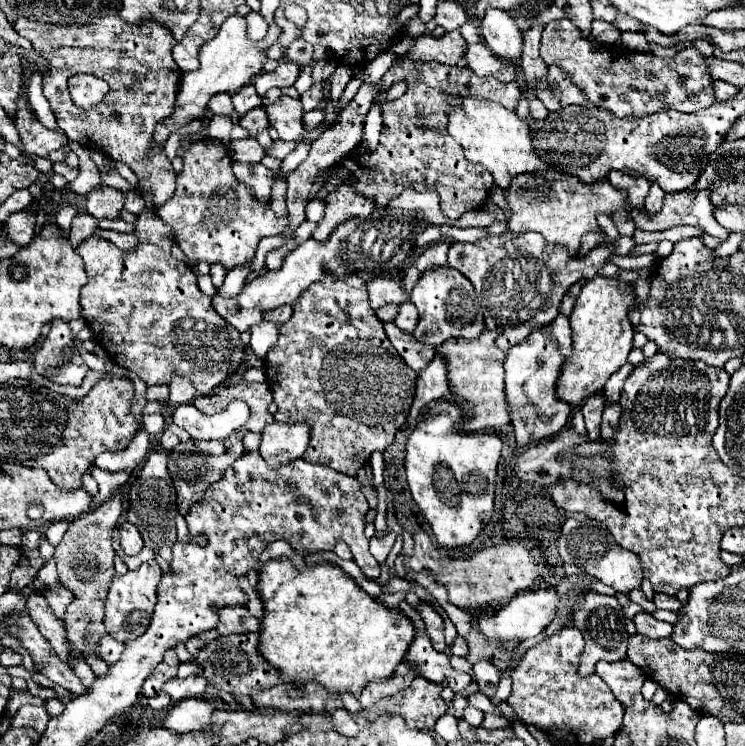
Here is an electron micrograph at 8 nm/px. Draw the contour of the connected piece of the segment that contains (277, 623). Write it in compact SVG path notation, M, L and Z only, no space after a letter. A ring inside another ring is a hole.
M275 558L275 560L269 560L261 566L261 574L259 574L259 590L261 590L261 600L263 600L263 608L265 608L265 616L261 618L261 644L259 644L259 650L261 654L267 658L269 664L273 664L277 670L281 670L281 674L285 674L285 680L289 682L299 682L301 686L307 682L307 680L315 680L319 684L323 684L329 692L353 692L355 696L359 696L361 688L369 682L379 682L387 676L393 674L393 670L397 668L397 664L403 662L405 654L407 654L407 648L411 644L411 640L415 638L415 626L413 622L399 610L399 608L389 608L389 606L383 606L381 602L377 602L373 596L369 596L363 588L359 588L355 584L355 580L343 572L343 568L339 568L337 564L333 562L327 562L327 564L317 564L317 566L305 566L303 570L297 570L293 566L293 562L289 558Z

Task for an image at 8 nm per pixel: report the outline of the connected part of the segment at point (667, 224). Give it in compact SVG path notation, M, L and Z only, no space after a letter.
M683 190L675 194L665 194L663 208L653 218L647 218L645 212L637 212L633 216L633 222L641 230L667 230L673 226L689 224L725 242L729 232L727 228L719 226L713 212L715 212L715 206L709 202L709 190L703 190L696 196L691 190Z

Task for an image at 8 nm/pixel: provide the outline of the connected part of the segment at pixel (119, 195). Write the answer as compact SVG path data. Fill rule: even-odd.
M97 186L87 194L85 210L97 220L117 218L119 210L123 208L123 202L125 202L125 192L119 192L109 186Z

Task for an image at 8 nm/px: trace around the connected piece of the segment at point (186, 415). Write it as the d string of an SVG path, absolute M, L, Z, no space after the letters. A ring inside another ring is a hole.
M240 400L213 416L199 412L193 404L181 404L173 412L173 422L185 428L193 440L223 440L241 428L249 418L249 407Z

